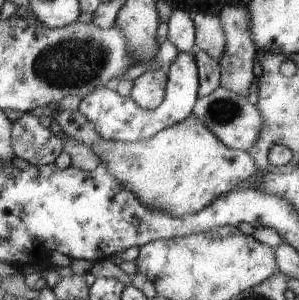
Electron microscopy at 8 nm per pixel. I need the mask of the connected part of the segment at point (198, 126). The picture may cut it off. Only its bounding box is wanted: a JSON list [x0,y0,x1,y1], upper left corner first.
[54,109,260,217]

